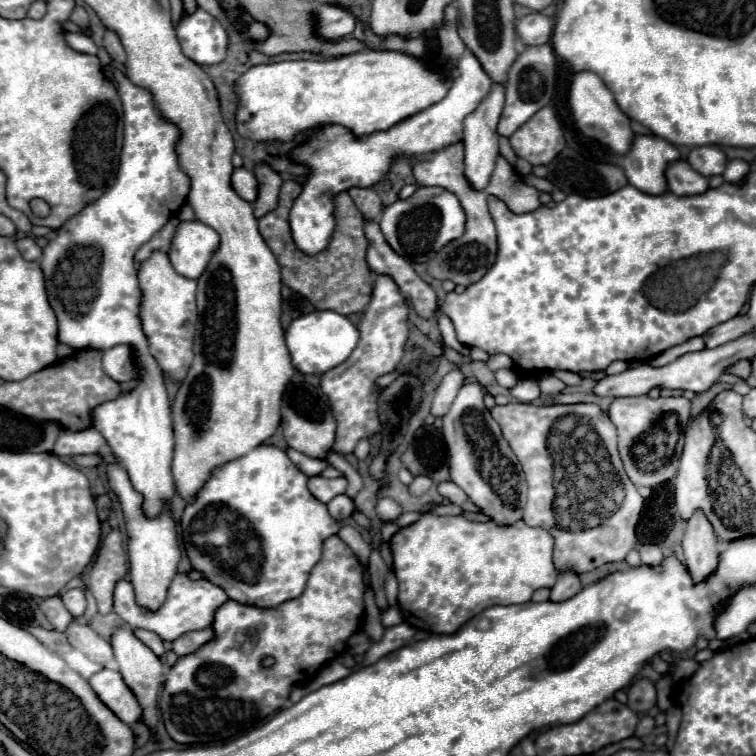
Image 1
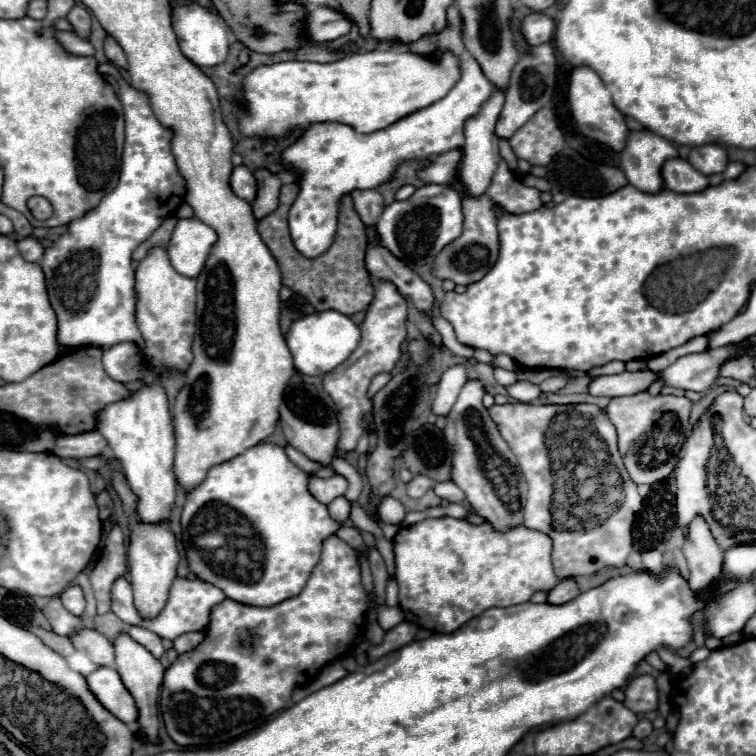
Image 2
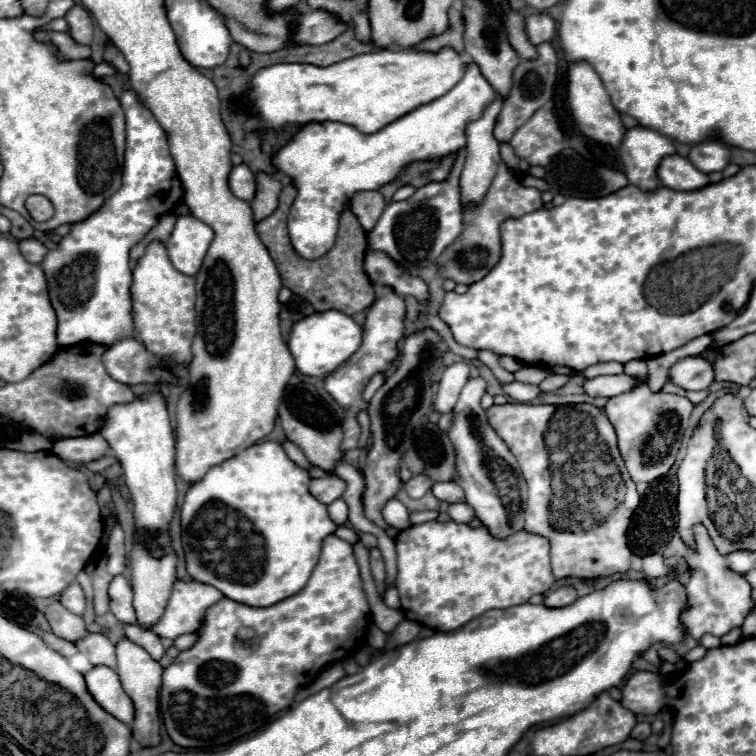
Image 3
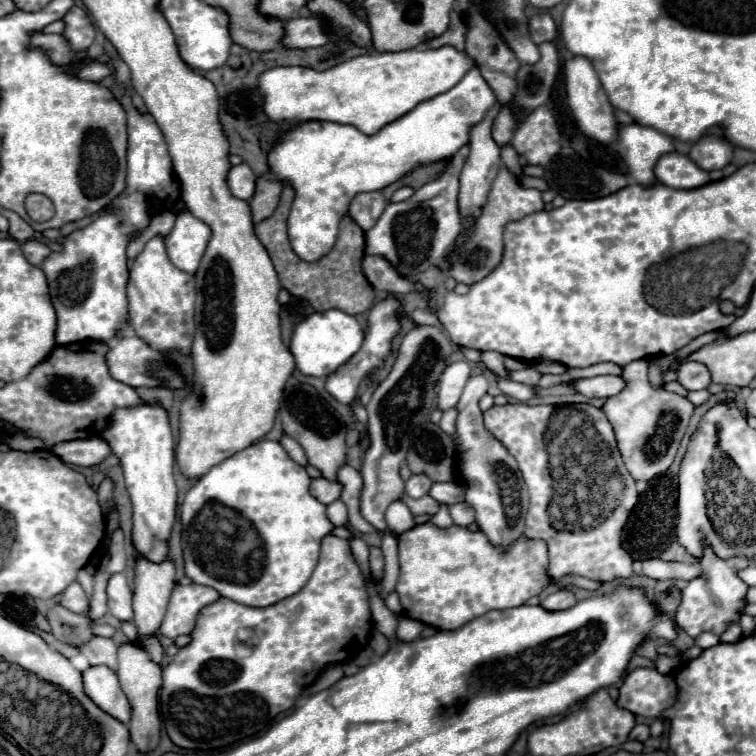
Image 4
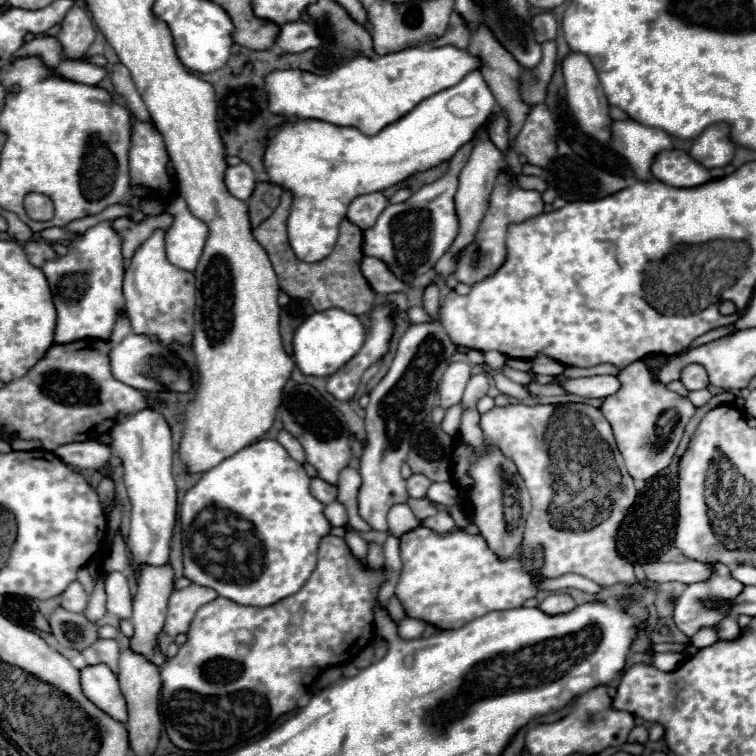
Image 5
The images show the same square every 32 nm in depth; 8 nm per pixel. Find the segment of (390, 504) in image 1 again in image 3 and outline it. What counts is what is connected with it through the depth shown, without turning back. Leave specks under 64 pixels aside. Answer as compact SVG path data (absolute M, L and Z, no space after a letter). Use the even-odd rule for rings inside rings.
M396 498L388 500L388 502L384 504L384 508L382 508L382 516L384 516L386 524L390 524L390 526L394 526L394 528L398 528L398 530L404 530L404 528L410 526L408 514L410 514L410 512L406 510L406 506L404 506L400 500L396 500Z

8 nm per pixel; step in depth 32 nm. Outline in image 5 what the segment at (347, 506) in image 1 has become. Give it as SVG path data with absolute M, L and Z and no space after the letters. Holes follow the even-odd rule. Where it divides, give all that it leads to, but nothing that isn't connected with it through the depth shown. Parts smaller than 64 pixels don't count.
M332 502L324 510L326 518L330 520L332 526L346 526L346 508L340 502Z

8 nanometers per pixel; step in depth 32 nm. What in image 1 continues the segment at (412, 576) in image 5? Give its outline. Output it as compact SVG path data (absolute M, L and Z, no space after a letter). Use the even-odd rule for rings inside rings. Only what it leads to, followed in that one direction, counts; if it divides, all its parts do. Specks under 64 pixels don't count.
M422 514L422 518L418 518L414 524L410 526L404 526L400 528L390 540L390 550L392 550L392 558L394 558L394 564L392 564L392 570L396 574L396 580L398 580L398 606L400 606L400 612L404 616L404 622L410 624L410 626L416 626L420 630L428 630L428 632L436 632L436 634L454 634L462 624L466 624L476 612L480 614L482 610L486 610L488 606L496 606L496 604L522 604L522 602L528 602L532 598L532 594L538 590L538 588L552 588L556 578L558 578L558 572L554 568L554 562L552 562L552 550L554 550L554 540L550 536L548 530L544 528L532 528L528 524L524 524L524 520L518 520L516 524L510 524L510 526L500 526L496 524L494 520L488 520L488 522L472 522L464 516L436 516L436 514Z

